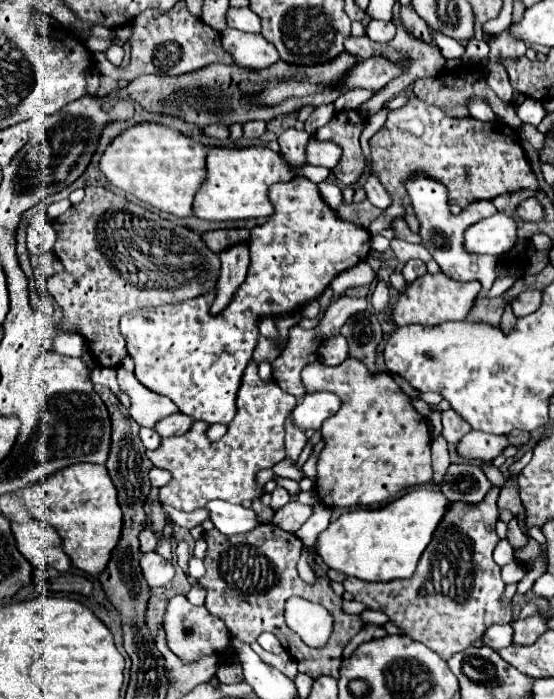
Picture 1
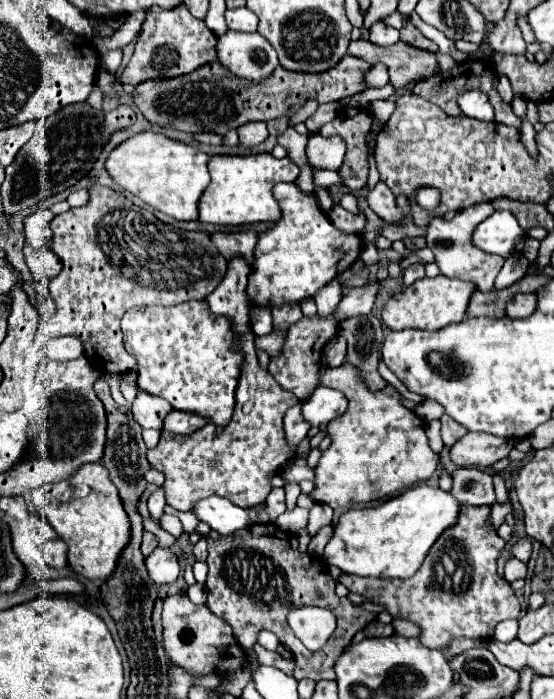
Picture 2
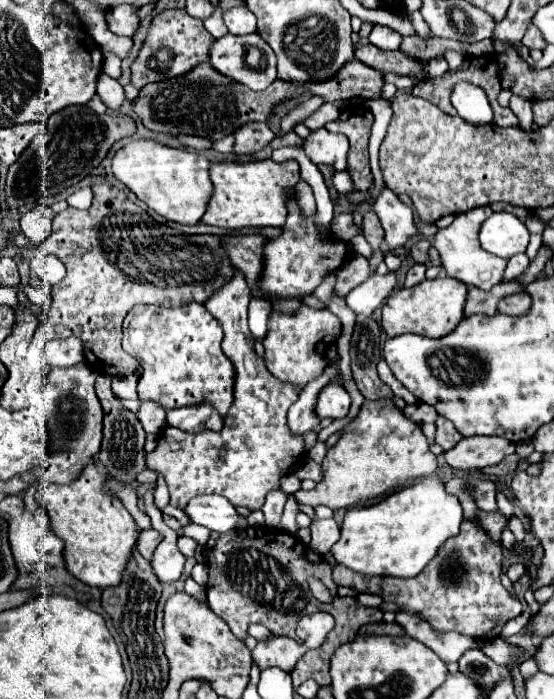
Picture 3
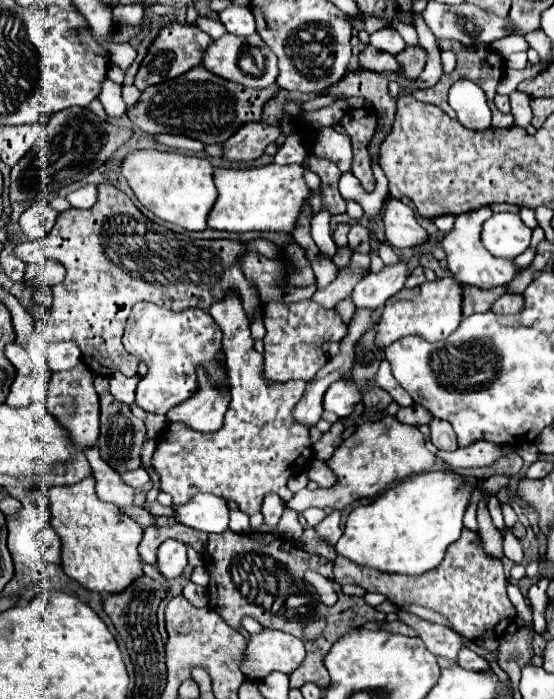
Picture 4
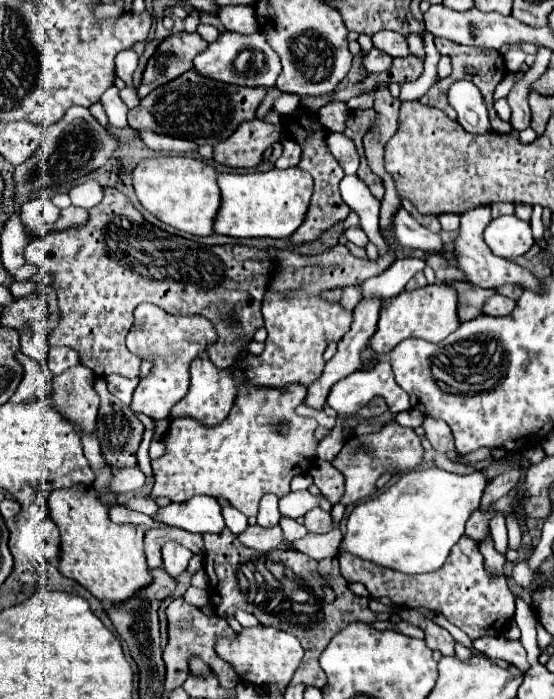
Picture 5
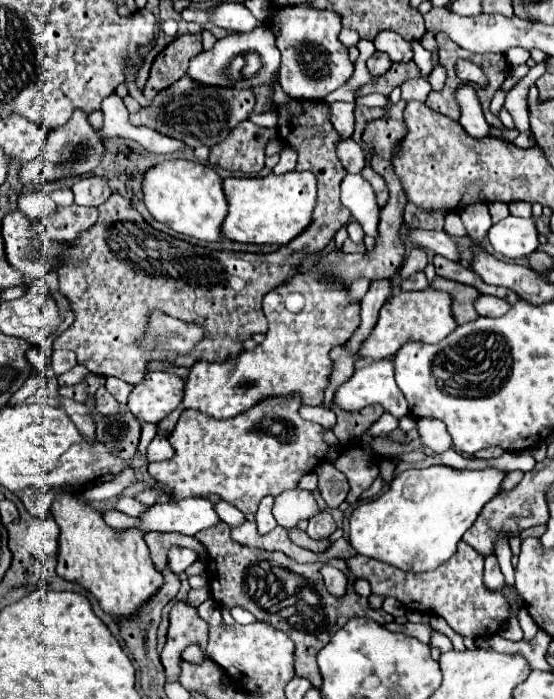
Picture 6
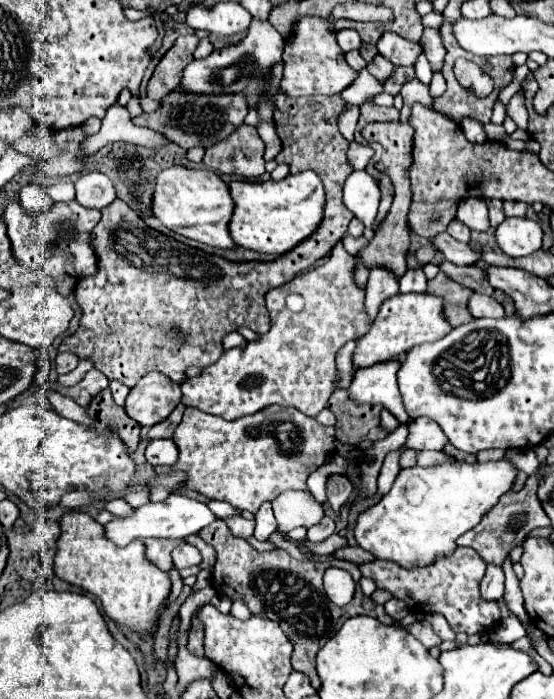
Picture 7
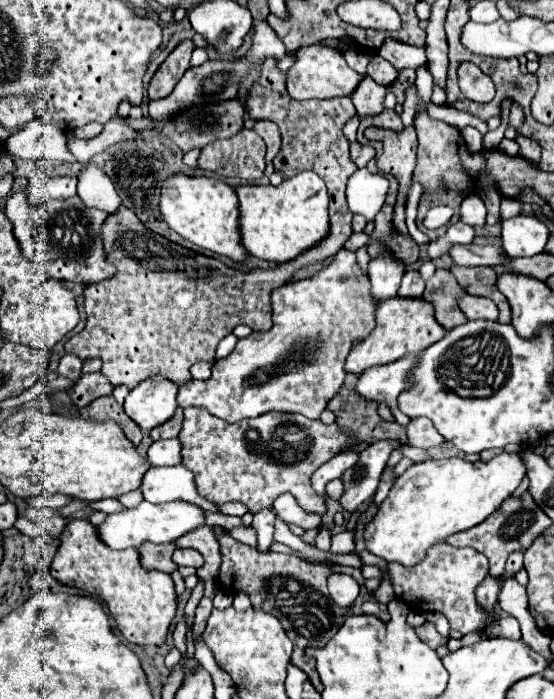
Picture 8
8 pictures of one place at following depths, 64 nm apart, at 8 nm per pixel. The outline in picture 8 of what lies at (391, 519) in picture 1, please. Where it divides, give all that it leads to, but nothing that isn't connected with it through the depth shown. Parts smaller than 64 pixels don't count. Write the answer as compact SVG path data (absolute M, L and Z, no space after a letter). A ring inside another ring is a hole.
M502 452L490 462L466 462L462 458L428 460L412 464L392 486L374 520L366 526L366 548L402 566L416 566L424 552L446 536L484 522L512 496L526 476L526 464L518 452Z

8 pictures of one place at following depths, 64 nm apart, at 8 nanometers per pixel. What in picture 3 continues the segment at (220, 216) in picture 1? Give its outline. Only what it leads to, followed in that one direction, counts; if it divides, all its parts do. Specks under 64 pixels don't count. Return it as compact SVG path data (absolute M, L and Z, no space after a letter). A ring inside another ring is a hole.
M296 160L288 162L218 162L210 166L210 178L214 184L214 196L208 204L208 212L204 216L204 224L220 226L228 230L240 228L264 228L274 226L282 228L288 216L288 200L296 198L296 184L300 182L300 166Z

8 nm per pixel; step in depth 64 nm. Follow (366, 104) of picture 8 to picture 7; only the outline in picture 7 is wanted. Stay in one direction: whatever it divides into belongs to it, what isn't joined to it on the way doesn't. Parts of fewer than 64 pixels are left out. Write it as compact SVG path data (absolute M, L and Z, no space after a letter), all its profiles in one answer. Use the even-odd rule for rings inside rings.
M362 70L358 72L358 78L356 82L352 82L352 88L346 88L340 96L348 102L348 104L354 104L354 106L362 106L366 102L370 102L374 96L382 94L384 88L382 84L368 74L368 70Z

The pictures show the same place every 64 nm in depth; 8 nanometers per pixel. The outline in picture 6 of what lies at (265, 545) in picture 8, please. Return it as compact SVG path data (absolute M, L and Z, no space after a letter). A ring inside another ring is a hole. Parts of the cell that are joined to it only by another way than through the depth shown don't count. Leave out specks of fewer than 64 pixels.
M266 496L262 502L260 502L260 508L256 512L256 524L258 524L258 534L268 534L270 530L274 530L278 524L272 516L272 504L274 504L274 498L272 496Z

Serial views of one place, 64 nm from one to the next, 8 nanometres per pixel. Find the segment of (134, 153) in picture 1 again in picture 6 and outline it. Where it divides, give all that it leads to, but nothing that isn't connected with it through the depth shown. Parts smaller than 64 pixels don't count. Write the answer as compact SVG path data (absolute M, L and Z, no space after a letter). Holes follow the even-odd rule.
M168 160L156 168L150 168L144 174L142 184L144 204L158 222L170 226L180 234L206 242L218 242L224 238L220 226L228 214L228 200L224 196L222 178L214 168L188 160Z

